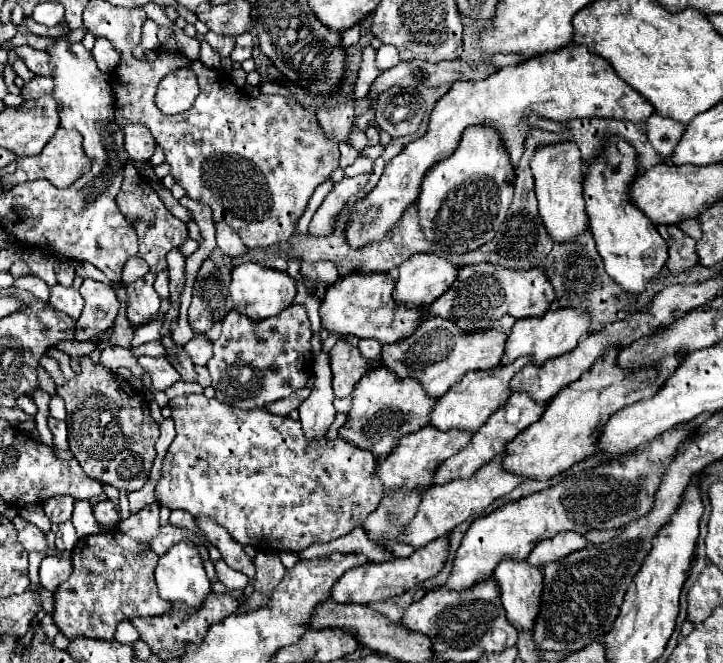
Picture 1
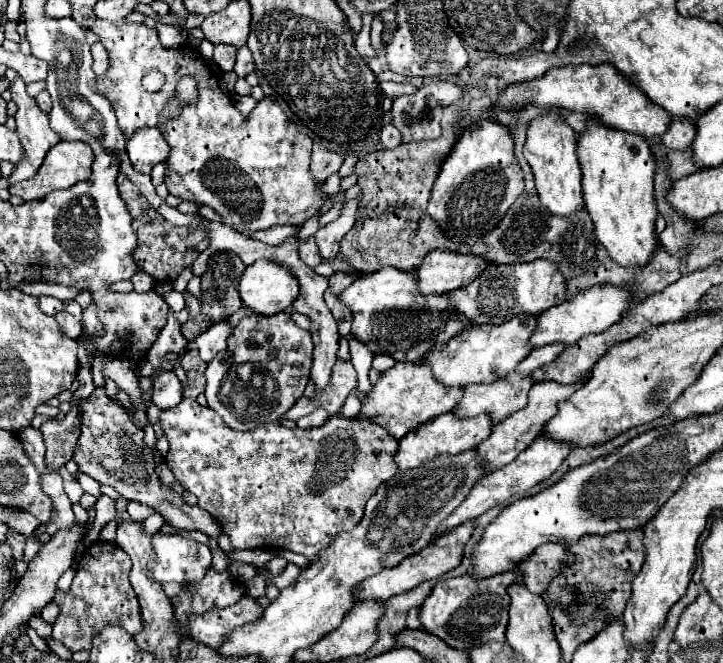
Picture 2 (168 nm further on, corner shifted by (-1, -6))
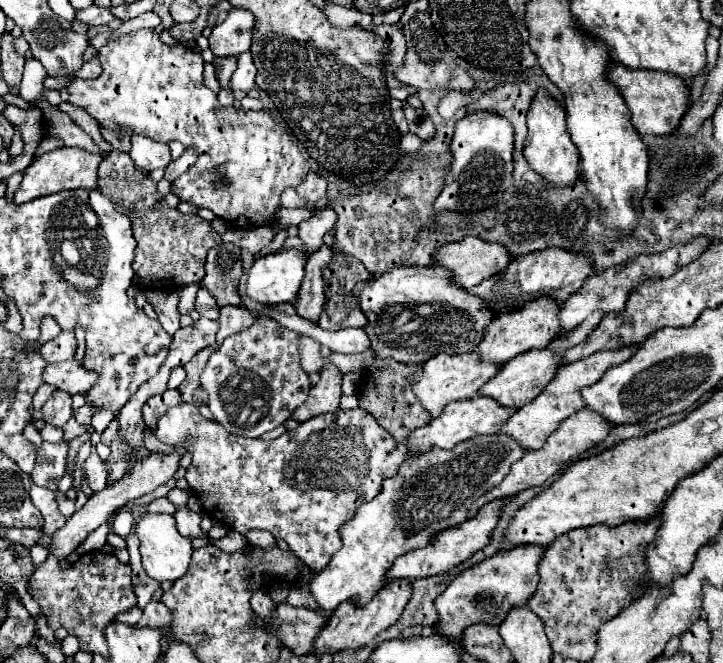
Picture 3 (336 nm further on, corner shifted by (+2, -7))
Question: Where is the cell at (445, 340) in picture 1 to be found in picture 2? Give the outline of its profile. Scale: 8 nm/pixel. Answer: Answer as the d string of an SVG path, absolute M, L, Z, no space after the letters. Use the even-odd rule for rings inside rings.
M523 315L523 319L511 319L499 327L487 327L487 325L473 325L465 329L461 335L453 337L447 345L433 347L423 363L429 365L435 373L435 377L447 385L447 387L465 387L471 383L491 383L493 379L499 379L513 371L519 361L523 361L533 347L527 347L529 337L535 333L537 319L531 319L531 315Z

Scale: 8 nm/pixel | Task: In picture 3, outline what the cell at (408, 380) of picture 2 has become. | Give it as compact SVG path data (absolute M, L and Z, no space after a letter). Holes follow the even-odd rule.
M474 352L456 354L456 356L440 354L440 356L434 356L432 360L428 360L422 366L420 372L408 376L408 380L412 384L414 396L422 402L422 406L430 412L430 418L434 420L434 418L438 418L442 414L442 410L444 410L446 404L476 396L478 388L484 384L484 380L490 380L498 370L500 370L500 366L480 364L480 360L476 360Z

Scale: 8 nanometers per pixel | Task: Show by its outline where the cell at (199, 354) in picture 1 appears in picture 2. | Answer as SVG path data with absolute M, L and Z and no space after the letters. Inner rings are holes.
M219 321L219 323L213 323L205 333L201 333L197 339L195 339L195 345L197 345L197 351L201 355L203 361L211 361L219 351L223 351L227 347L227 337L231 333L231 325L229 321Z

